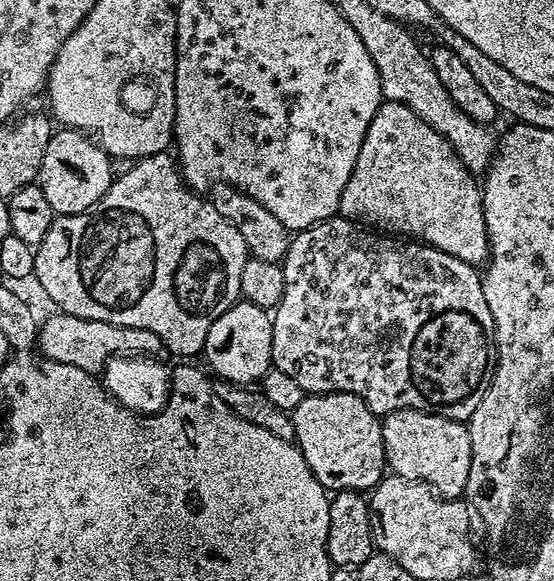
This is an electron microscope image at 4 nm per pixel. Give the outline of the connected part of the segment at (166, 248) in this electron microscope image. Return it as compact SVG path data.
M168 151L154 153L150 157L135 160L130 173L113 178L110 189L100 200L92 206L91 211L84 211L80 215L56 215L50 229L46 229L46 237L34 248L36 253L36 270L34 279L40 282L42 290L48 294L53 308L59 309L65 315L82 317L90 321L106 321L110 325L122 325L134 329L148 329L156 333L163 346L176 355L197 355L203 352L206 337L210 333L210 325L226 313L241 298L240 282L242 281L242 265L250 258L246 249L246 241L242 241L242 233L214 209L214 205L203 194L197 193L184 182L183 175L178 170L178 163Z

